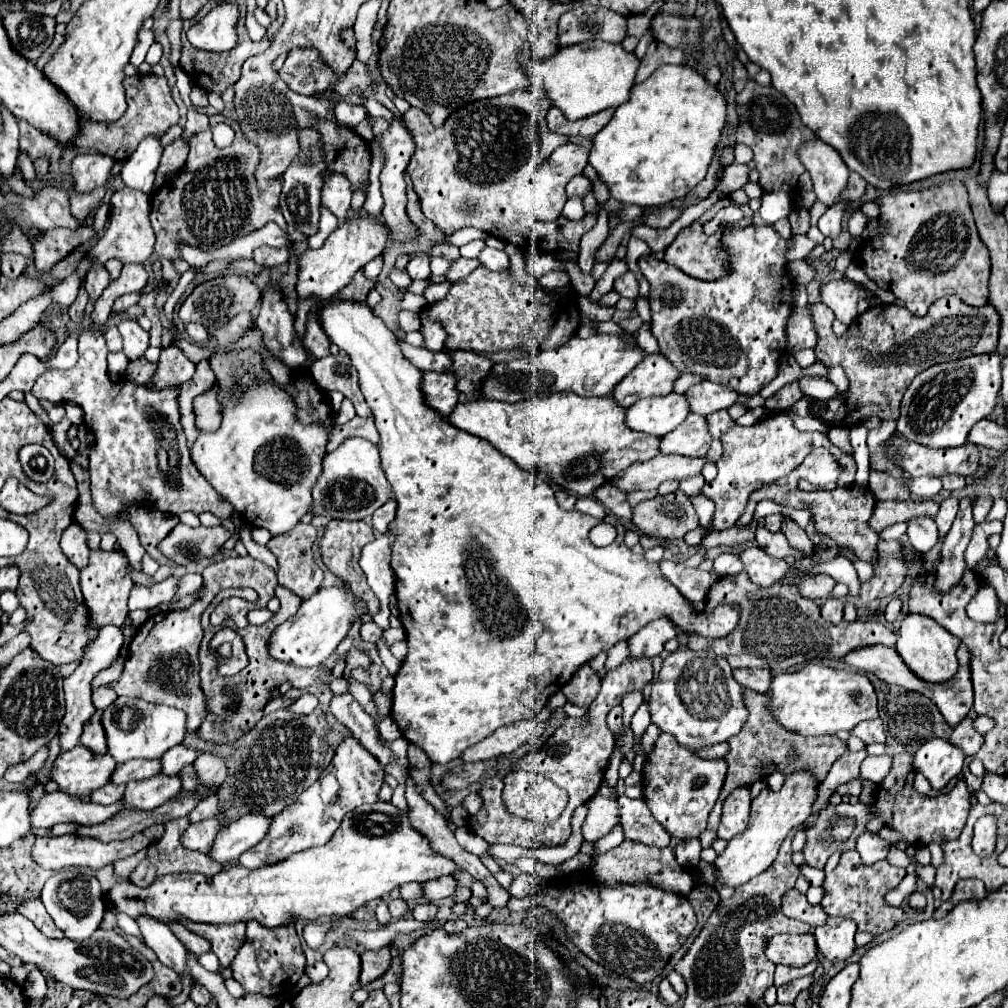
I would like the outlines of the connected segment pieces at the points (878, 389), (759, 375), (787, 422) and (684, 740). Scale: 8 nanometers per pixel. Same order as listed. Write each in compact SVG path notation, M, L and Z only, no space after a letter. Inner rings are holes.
M947 296L933 302L925 316L913 316L909 310L899 306L873 306L859 314L839 338L831 330L831 316L825 304L811 306L811 312L819 334L819 342L815 346L817 360L843 366L849 378L847 392L838 393L827 402L814 400L811 414L829 426L841 428L857 426L871 416L897 420L903 390L907 390L915 374L939 362L997 352L1001 322L999 312L991 304L971 308L957 296Z
M747 226L747 228L727 228L723 234L723 246L731 252L733 272L723 280L703 282L695 280L679 268L649 256L641 256L637 266L651 286L651 316L653 316L653 336L661 346L661 354L681 372L699 374L711 382L725 380L737 394L755 396L765 384L769 384L779 370L779 360L785 358L787 348L787 320L793 312L793 292L791 280L787 276L785 252L791 238L785 240L777 234L773 226Z
M773 412L769 418L753 424L753 426L747 426L747 428L745 428L745 426L733 426L733 428L729 428L729 430L721 436L721 444L723 444L723 454L721 454L721 458L715 462L719 472L717 472L715 480L713 480L713 482L707 482L707 484L703 486L703 490L701 490L703 496L707 496L707 498L711 498L711 500L715 502L715 514L713 514L713 520L711 520L711 526L707 528L707 532L711 532L711 530L725 530L725 528L735 526L735 522L739 520L739 516L743 514L743 510L745 510L745 506L747 506L749 494L751 494L753 490L757 490L763 482L773 482L775 478L787 476L791 470L795 470L795 468L805 460L805 456L807 456L813 448L823 446L823 448L827 448L827 450L831 452L833 458L839 458L839 456L841 456L839 450L835 450L835 448L831 446L827 434L823 434L823 432L799 432L799 430L793 426L791 418L789 418L785 412Z
M679 648L663 660L663 668L651 686L647 704L651 722L663 732L673 734L677 742L691 752L739 734L747 720L747 710L743 710L743 688L731 676L731 666L711 652L699 654L689 648Z

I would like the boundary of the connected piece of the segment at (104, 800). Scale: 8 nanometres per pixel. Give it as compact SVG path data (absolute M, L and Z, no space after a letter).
M107 784L99 790L95 790L95 794L91 794L91 800L95 804L113 804L123 798L123 790L125 790L123 784Z

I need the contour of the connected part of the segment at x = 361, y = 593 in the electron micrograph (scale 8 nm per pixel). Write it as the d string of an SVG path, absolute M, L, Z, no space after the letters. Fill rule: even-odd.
M331 520L323 532L323 538L319 542L319 552L321 552L321 558L325 562L325 566L343 582L349 586L351 594L361 598L365 604L367 604L367 616L375 616L381 606L379 606L379 600L375 598L373 590L367 586L367 580L365 580L365 574L359 566L359 556L361 556L361 548L371 542L375 536L373 536L373 530L371 526L367 526L363 520L355 520L355 522L347 522L347 520Z

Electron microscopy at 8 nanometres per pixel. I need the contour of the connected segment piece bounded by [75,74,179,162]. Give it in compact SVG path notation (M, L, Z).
M137 74L133 78L125 80L125 96L127 96L127 112L109 124L99 126L85 126L79 138L75 140L75 146L81 150L97 150L103 154L113 156L117 162L127 160L139 146L139 142L147 136L163 136L171 126L179 122L179 110L177 104L171 98L171 90L167 86L165 76L155 74Z

